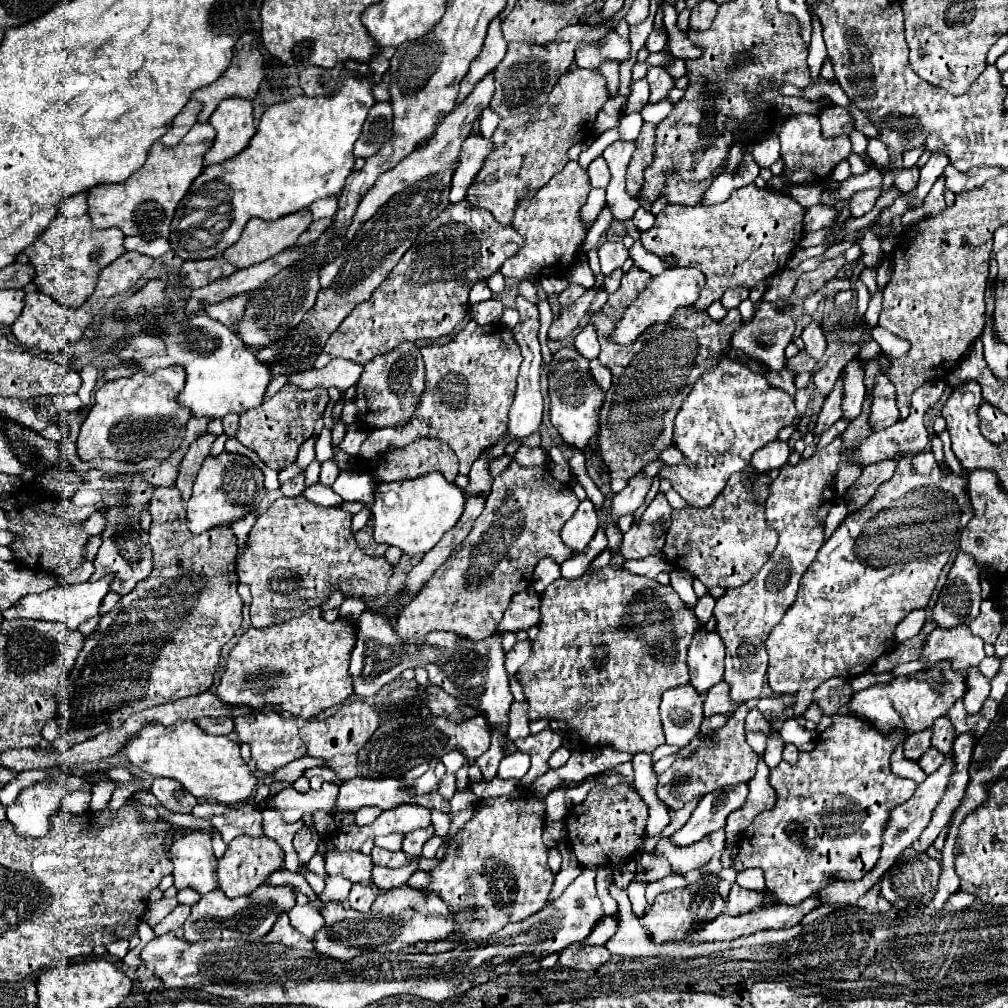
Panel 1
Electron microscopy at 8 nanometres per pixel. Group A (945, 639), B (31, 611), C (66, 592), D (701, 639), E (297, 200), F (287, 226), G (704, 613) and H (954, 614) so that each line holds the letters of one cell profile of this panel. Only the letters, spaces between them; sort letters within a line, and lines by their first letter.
A
B C
D
E
F
G
H

